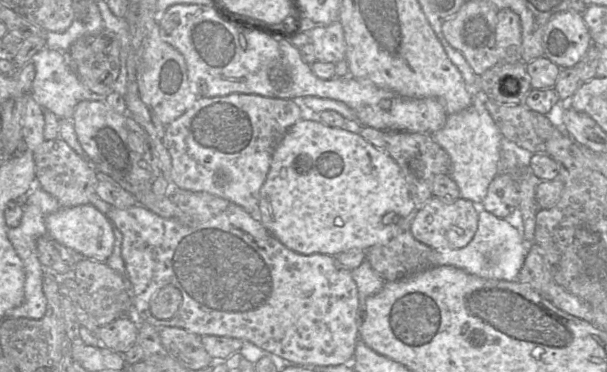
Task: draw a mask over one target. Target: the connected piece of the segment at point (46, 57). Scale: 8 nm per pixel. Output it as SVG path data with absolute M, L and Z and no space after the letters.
M44 48L32 57L31 62L35 66L31 95L43 109L53 112L59 119L72 120L74 109L80 101L105 97L95 95L83 85L64 52Z

